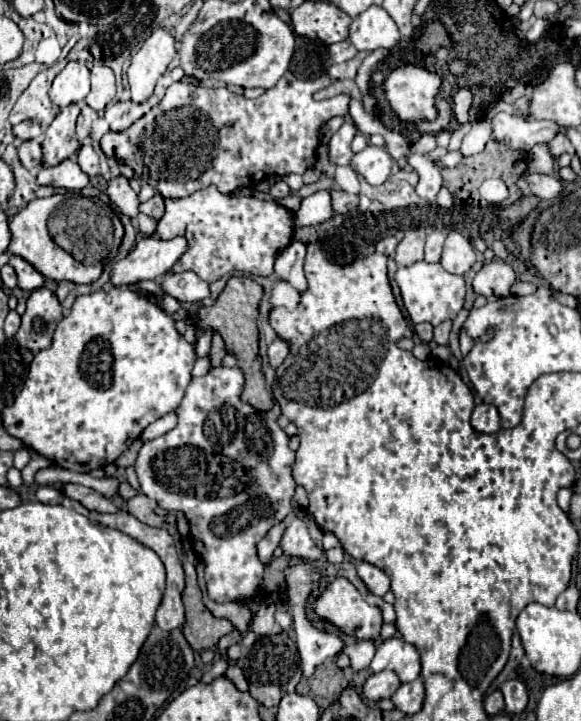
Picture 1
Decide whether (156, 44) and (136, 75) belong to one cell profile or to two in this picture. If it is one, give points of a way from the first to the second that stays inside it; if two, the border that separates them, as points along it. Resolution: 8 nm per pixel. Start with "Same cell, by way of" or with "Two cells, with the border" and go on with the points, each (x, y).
Same cell, by way of (147, 60)

